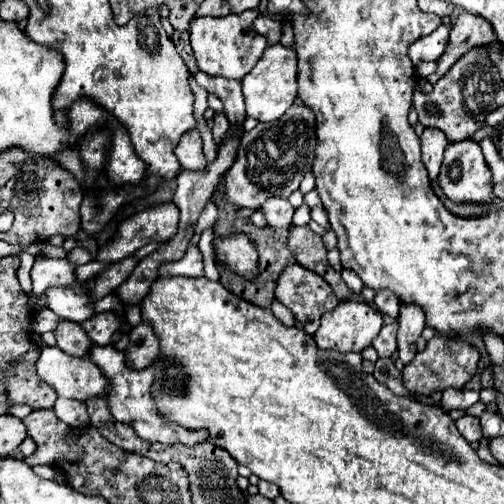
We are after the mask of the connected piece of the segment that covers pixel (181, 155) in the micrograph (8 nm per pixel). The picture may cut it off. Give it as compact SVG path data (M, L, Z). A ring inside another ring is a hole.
M199 130L187 132L187 136L183 136L179 146L175 148L175 156L179 158L183 170L199 172L207 166L207 158L203 154L203 140L201 140Z

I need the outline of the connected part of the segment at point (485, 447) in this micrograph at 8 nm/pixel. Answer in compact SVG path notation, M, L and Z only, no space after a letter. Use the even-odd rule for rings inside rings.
M482 438L480 441L480 445L477 449L478 456L485 462L493 464L493 465L500 465L499 462L493 457L489 450L489 439Z

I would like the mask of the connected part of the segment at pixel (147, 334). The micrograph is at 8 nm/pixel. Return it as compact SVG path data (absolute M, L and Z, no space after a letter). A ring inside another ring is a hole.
M137 324L133 330L131 330L131 344L129 348L125 350L131 358L131 362L137 366L137 360L139 360L139 366L137 368L147 368L151 366L159 356L161 356L161 346L159 346L159 336L153 332L153 326L151 324Z

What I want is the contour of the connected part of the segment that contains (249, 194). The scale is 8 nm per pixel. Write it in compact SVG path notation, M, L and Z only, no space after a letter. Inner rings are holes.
M297 102L297 106L291 106L283 118L275 122L259 122L251 132L245 132L235 164L223 176L223 200L255 210L271 196L289 198L291 192L299 188L305 174L311 172L317 146L315 126L315 112Z

